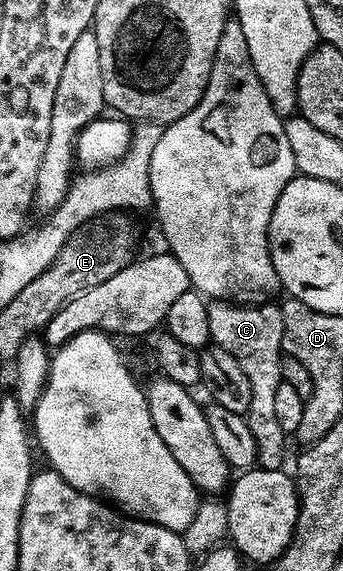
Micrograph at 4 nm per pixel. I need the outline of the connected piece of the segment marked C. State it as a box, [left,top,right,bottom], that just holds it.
[208,300,287,468]

